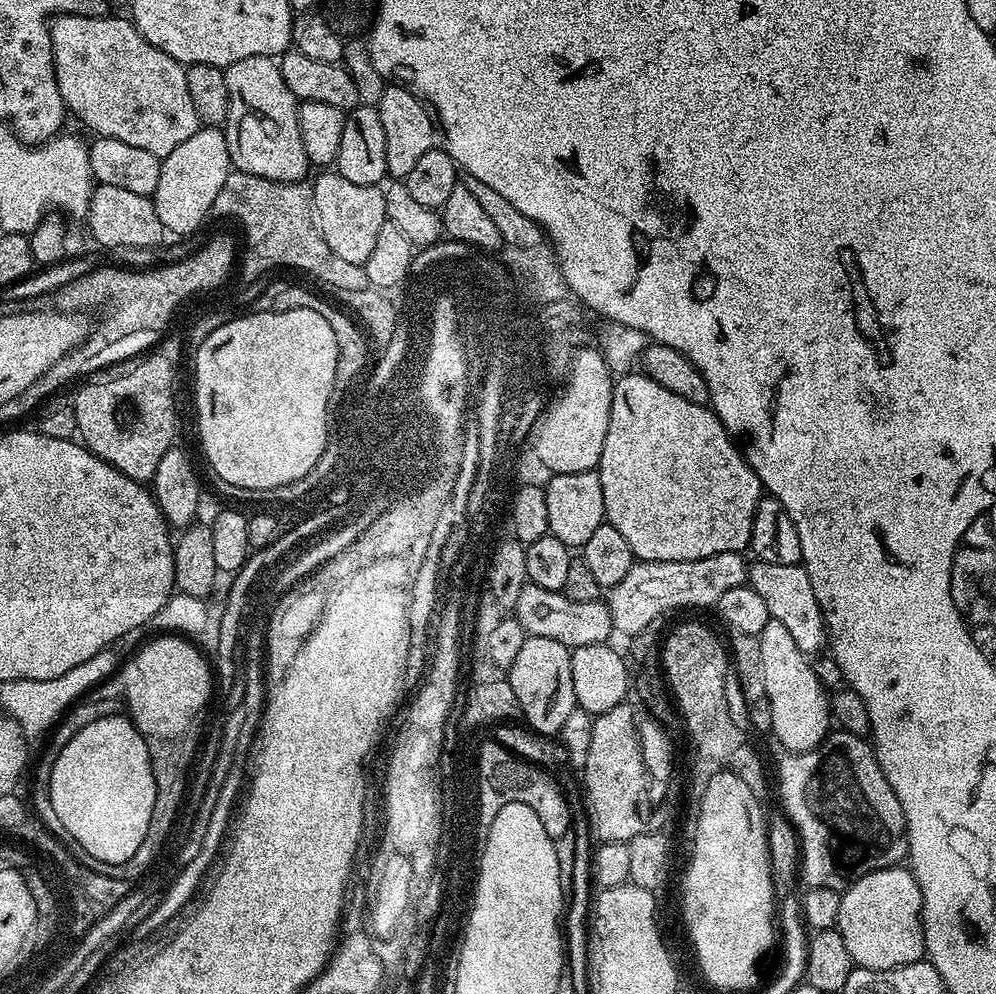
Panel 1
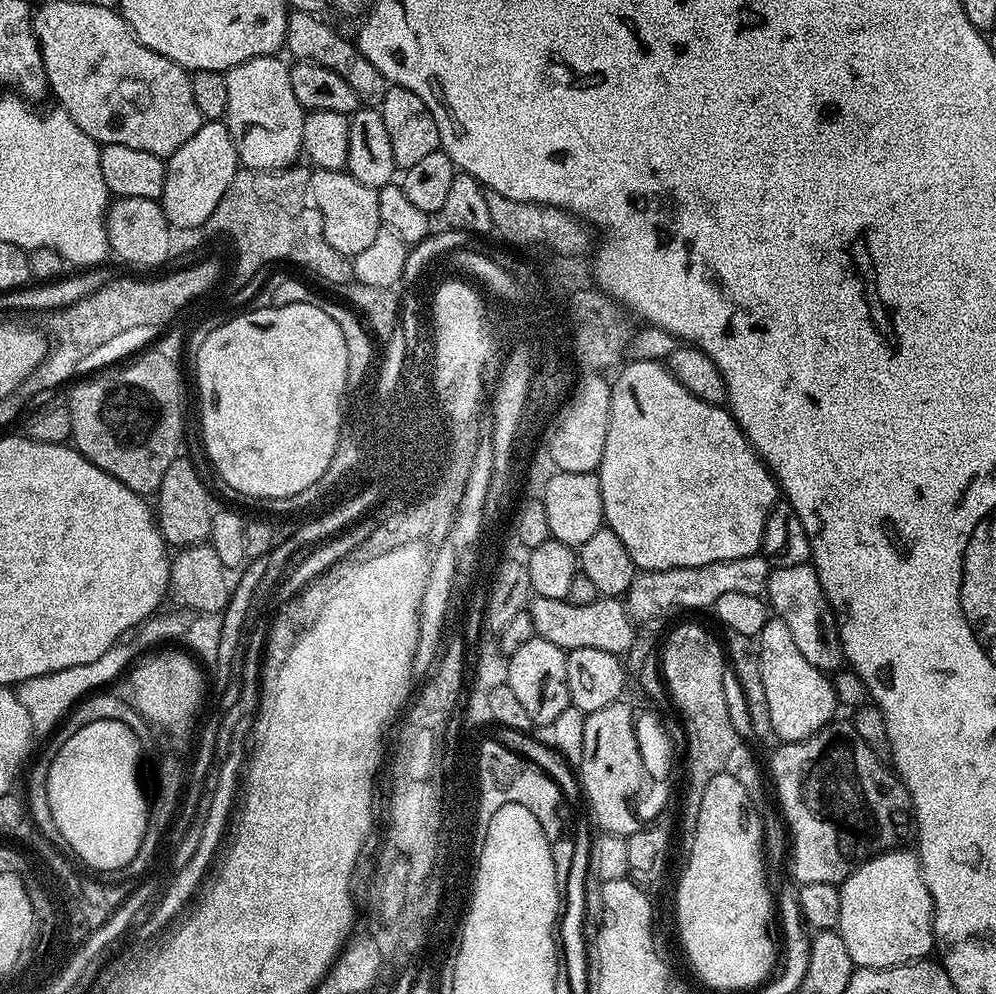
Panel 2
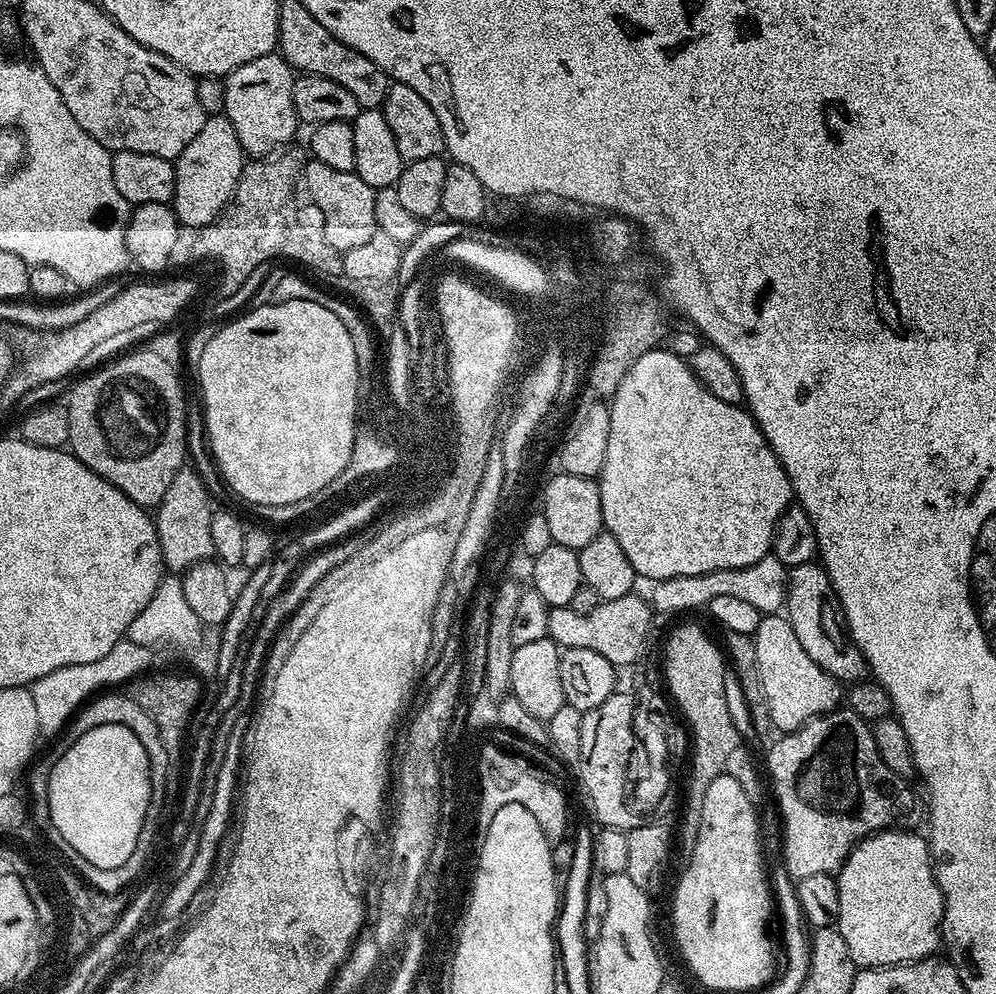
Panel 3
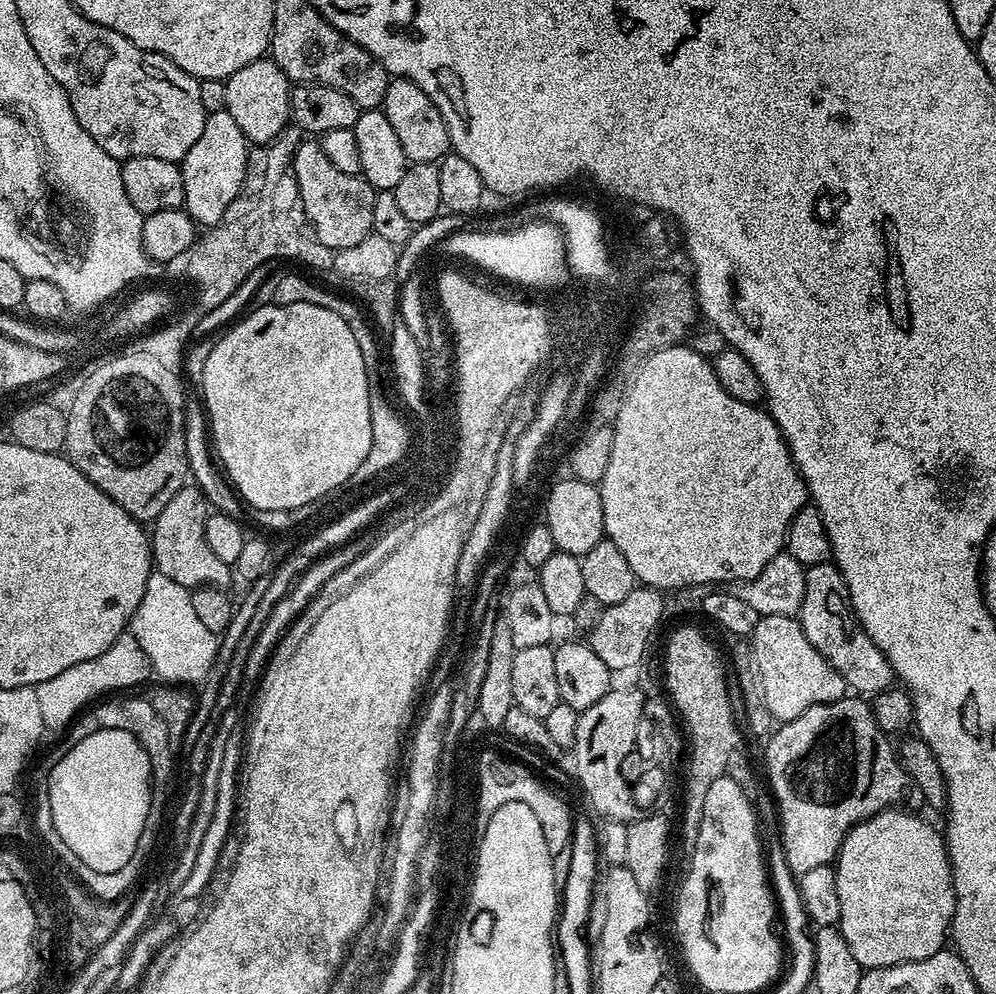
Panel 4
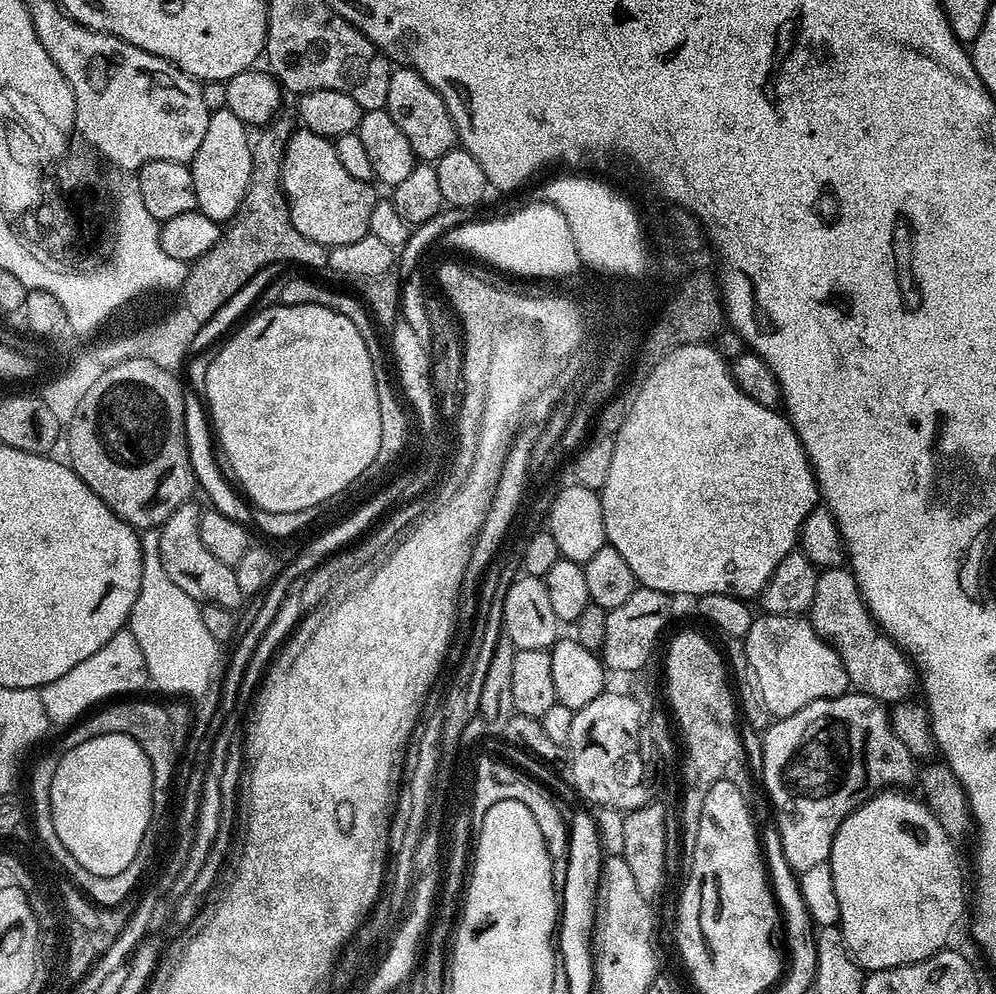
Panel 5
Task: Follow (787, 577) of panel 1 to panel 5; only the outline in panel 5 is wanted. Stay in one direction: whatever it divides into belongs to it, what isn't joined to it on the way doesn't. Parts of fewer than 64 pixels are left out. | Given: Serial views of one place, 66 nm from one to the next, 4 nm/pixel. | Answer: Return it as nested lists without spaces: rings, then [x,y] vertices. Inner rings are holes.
[[[847,567],[825,568],[818,575],[818,586],[814,586],[814,602],[806,613],[807,619],[812,621],[816,635],[826,643],[831,644],[842,658],[842,666],[848,675],[848,683],[857,692],[865,692],[875,700],[891,706],[900,700],[909,699],[912,691],[918,688],[918,672],[907,652],[883,632],[872,618],[866,602],[860,593],[858,582],[854,574]]]

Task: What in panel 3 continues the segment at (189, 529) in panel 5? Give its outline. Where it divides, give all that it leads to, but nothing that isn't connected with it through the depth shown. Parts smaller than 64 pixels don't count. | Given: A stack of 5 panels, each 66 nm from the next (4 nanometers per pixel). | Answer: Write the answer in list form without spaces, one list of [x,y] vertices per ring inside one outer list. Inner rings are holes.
[[[185,466],[178,474],[174,474],[174,482],[170,482],[166,495],[154,512],[165,569],[183,574],[204,560],[213,559],[214,538],[210,538],[210,522],[214,511],[212,499],[213,493],[204,484],[199,473],[191,467]]]

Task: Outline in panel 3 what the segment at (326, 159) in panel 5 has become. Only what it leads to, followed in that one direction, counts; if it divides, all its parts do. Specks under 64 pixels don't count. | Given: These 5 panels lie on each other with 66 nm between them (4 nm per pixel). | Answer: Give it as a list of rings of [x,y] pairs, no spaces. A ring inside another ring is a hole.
[[[309,159],[304,165],[304,187],[308,189],[312,203],[320,210],[320,219],[324,221],[326,242],[330,242],[330,246],[334,246],[343,254],[354,250],[354,246],[364,245],[369,238],[374,238],[374,234],[378,230],[374,222],[376,189],[370,187],[366,182],[362,182],[362,178],[355,172],[333,170],[332,167],[325,166],[323,162]]]

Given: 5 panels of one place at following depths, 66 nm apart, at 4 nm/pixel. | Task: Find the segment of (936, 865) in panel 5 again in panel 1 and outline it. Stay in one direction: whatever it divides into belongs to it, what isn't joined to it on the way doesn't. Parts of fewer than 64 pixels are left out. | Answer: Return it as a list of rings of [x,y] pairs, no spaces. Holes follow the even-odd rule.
[[[904,866],[871,872],[861,880],[854,881],[849,888],[843,889],[836,928],[842,942],[846,942],[846,950],[850,950],[853,965],[870,970],[890,970],[925,959],[924,926],[920,922],[920,912],[923,908],[924,903],[918,882],[911,871]]]

